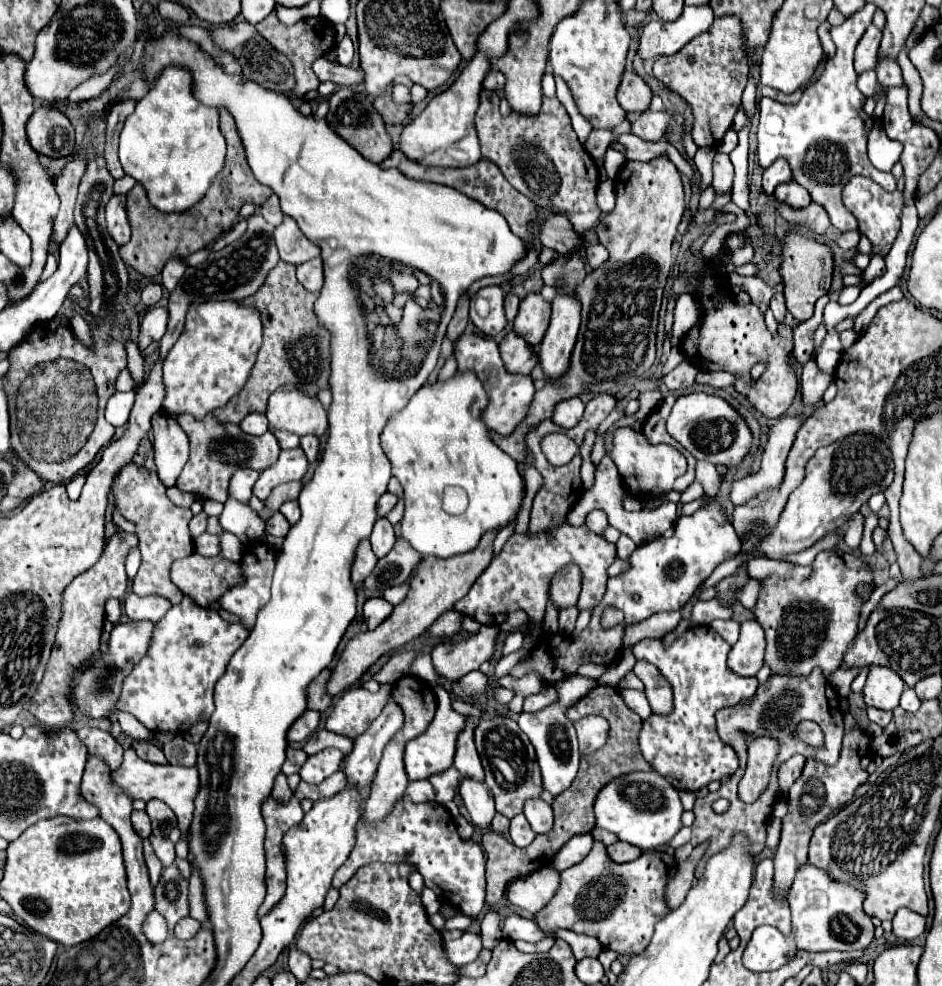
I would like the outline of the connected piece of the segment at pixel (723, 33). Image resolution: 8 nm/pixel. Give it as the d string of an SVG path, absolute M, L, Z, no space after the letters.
M738 16L714 18L708 32L696 36L674 56L654 62L654 76L672 92L678 92L694 108L694 142L698 148L716 148L730 130L748 80L748 54Z

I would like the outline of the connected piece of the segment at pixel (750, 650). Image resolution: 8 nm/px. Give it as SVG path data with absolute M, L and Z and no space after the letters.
M748 620L740 626L740 640L728 654L728 668L738 676L756 676L764 664L764 632L756 620Z

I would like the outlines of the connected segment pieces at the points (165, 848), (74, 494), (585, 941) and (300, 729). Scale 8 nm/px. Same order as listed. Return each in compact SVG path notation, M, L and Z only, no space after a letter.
M150 836L150 842L154 846L154 852L156 856L160 858L160 862L166 866L166 864L172 864L176 854L174 854L174 842L170 838L164 838L164 836Z
M77 474L76 476L74 476L74 478L72 478L72 480L70 480L70 482L66 484L68 496L70 496L72 500L75 501L76 498L79 498L82 488L85 484L85 480L86 475Z
M562 930L552 932L552 936L566 940L570 944L576 960L582 960L586 956L598 956L602 950L600 942L594 940L592 936L582 936L582 934L574 934L574 932L562 932Z
M306 710L300 718L296 718L292 728L288 728L288 734L286 734L288 744L292 744L292 742L304 742L316 730L318 722L320 722L320 712Z

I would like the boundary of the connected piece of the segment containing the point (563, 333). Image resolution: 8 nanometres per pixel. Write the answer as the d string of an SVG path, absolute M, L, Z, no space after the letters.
M556 294L552 300L552 320L542 338L540 364L548 378L562 376L570 366L570 354L580 328L580 302L568 294Z

